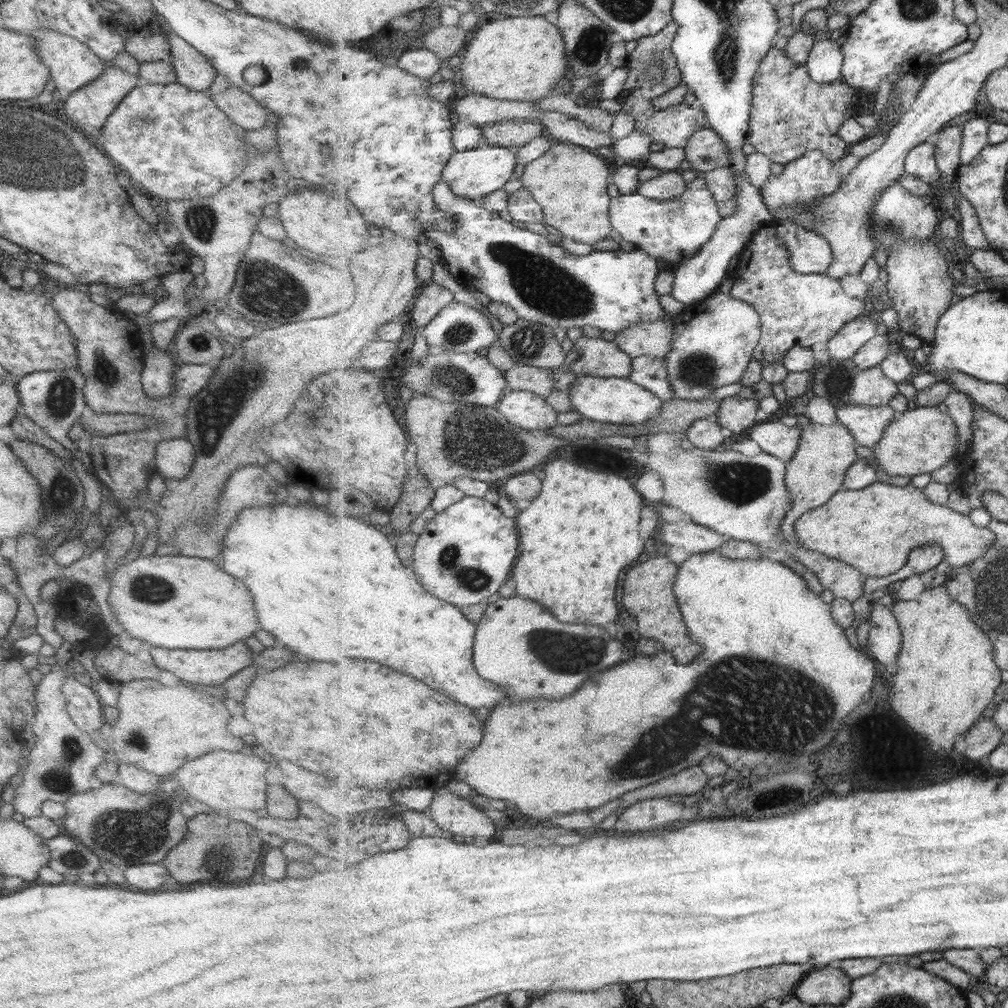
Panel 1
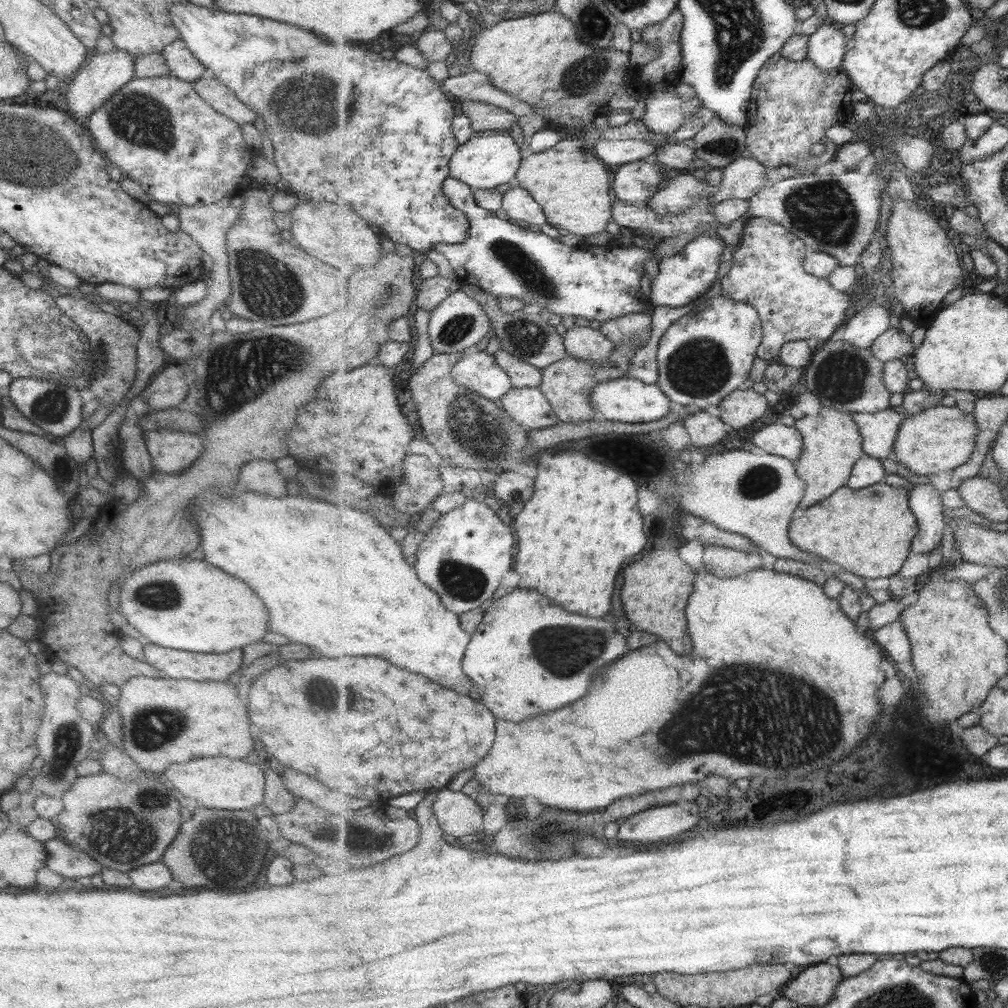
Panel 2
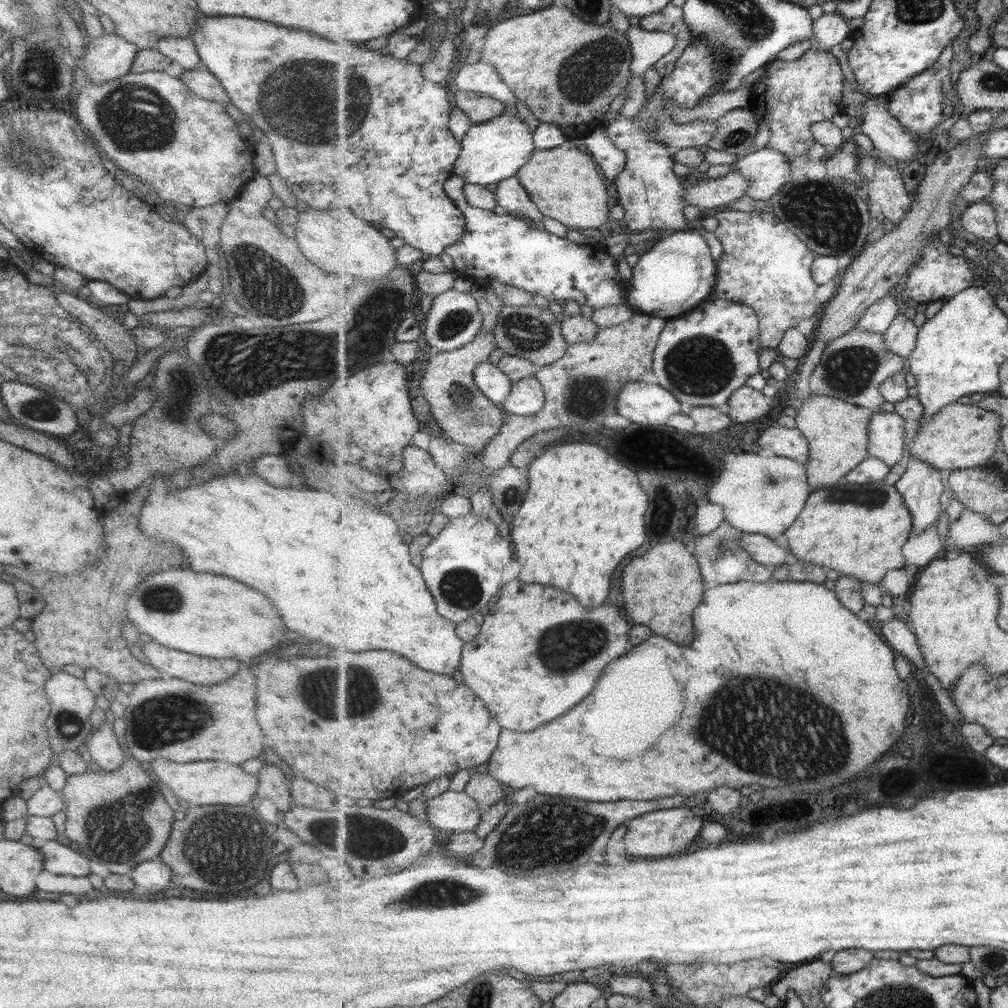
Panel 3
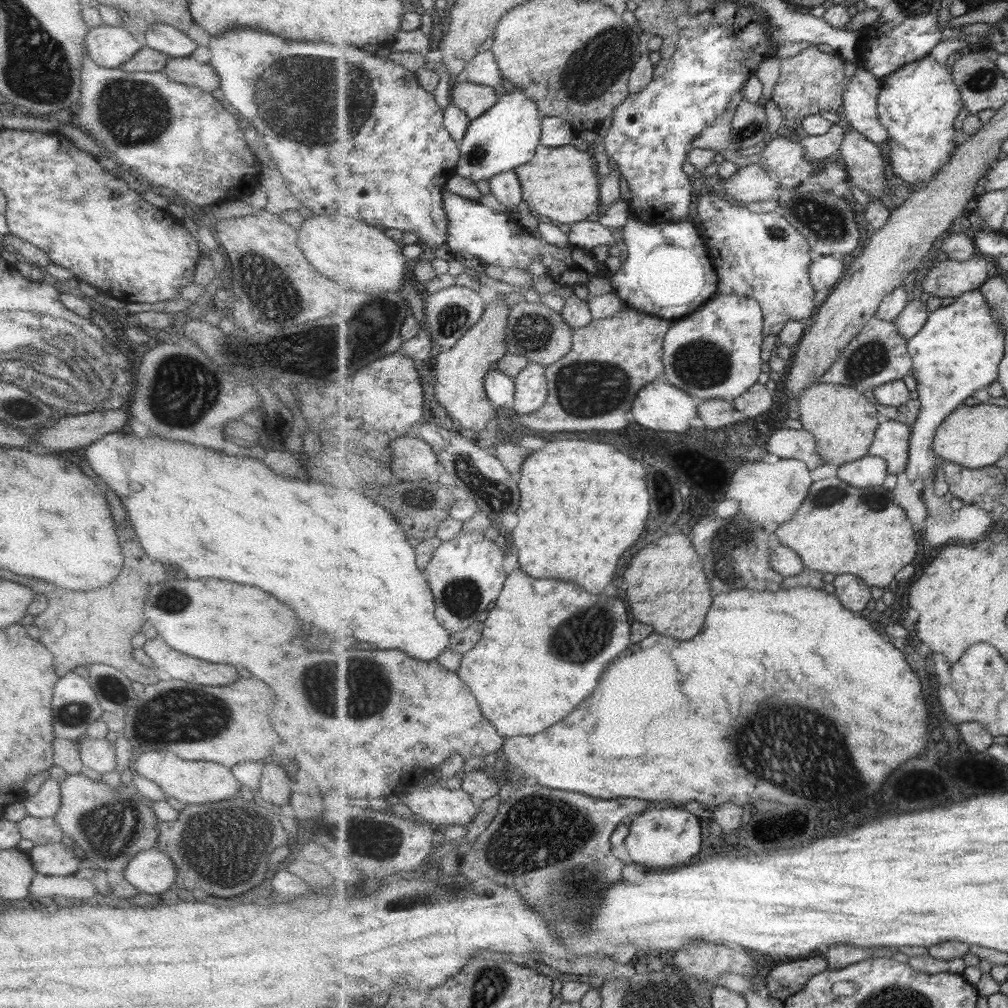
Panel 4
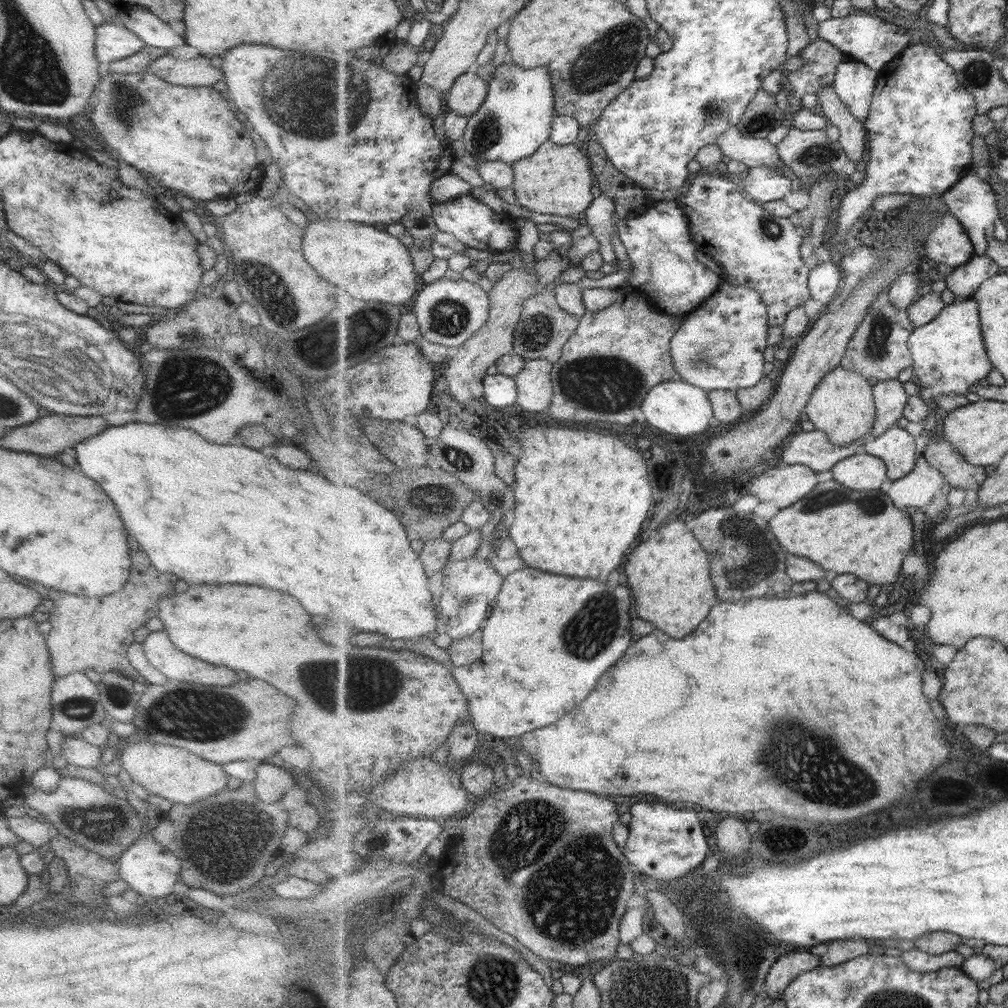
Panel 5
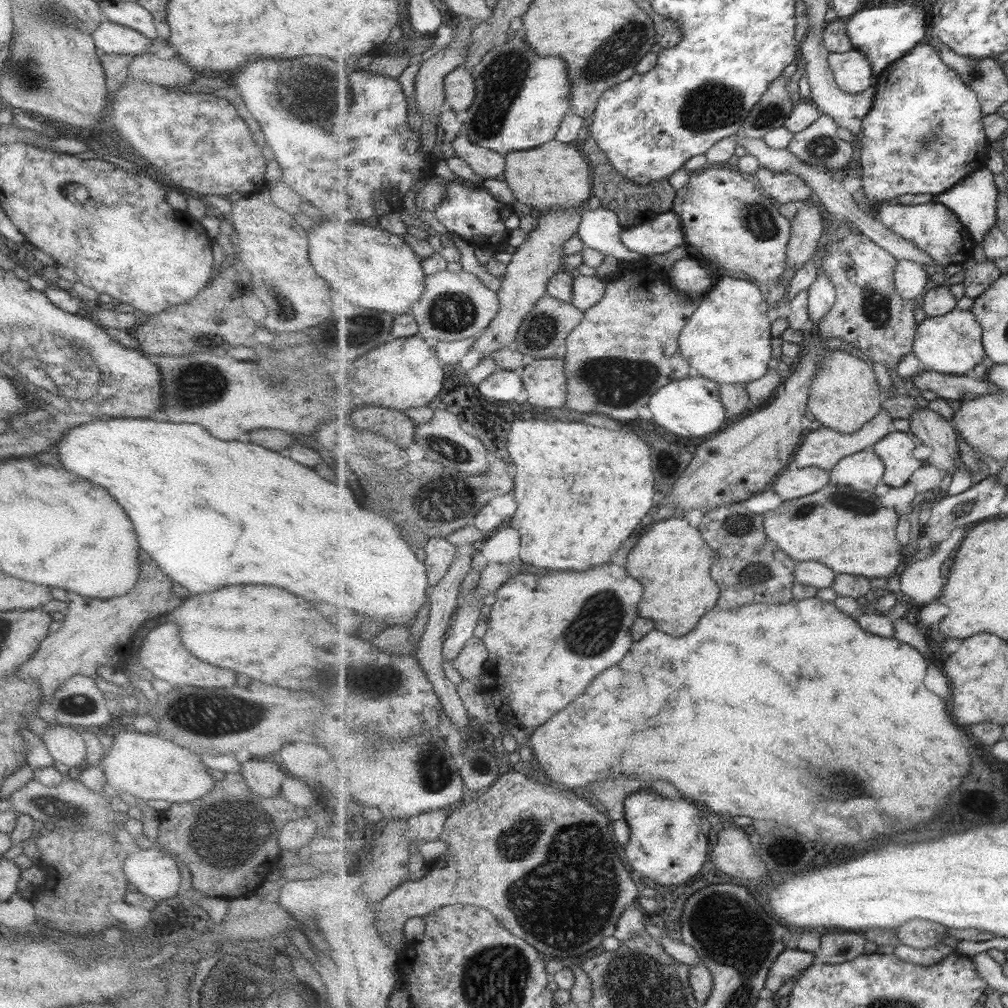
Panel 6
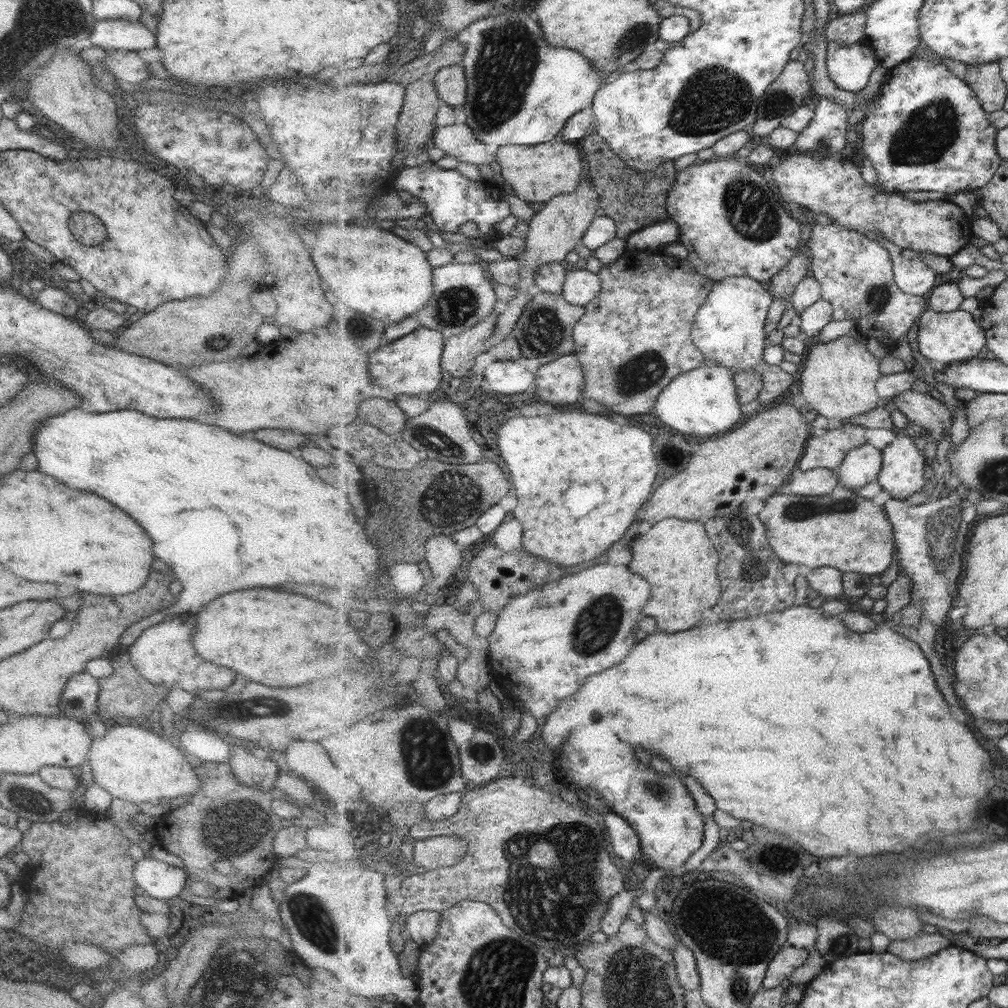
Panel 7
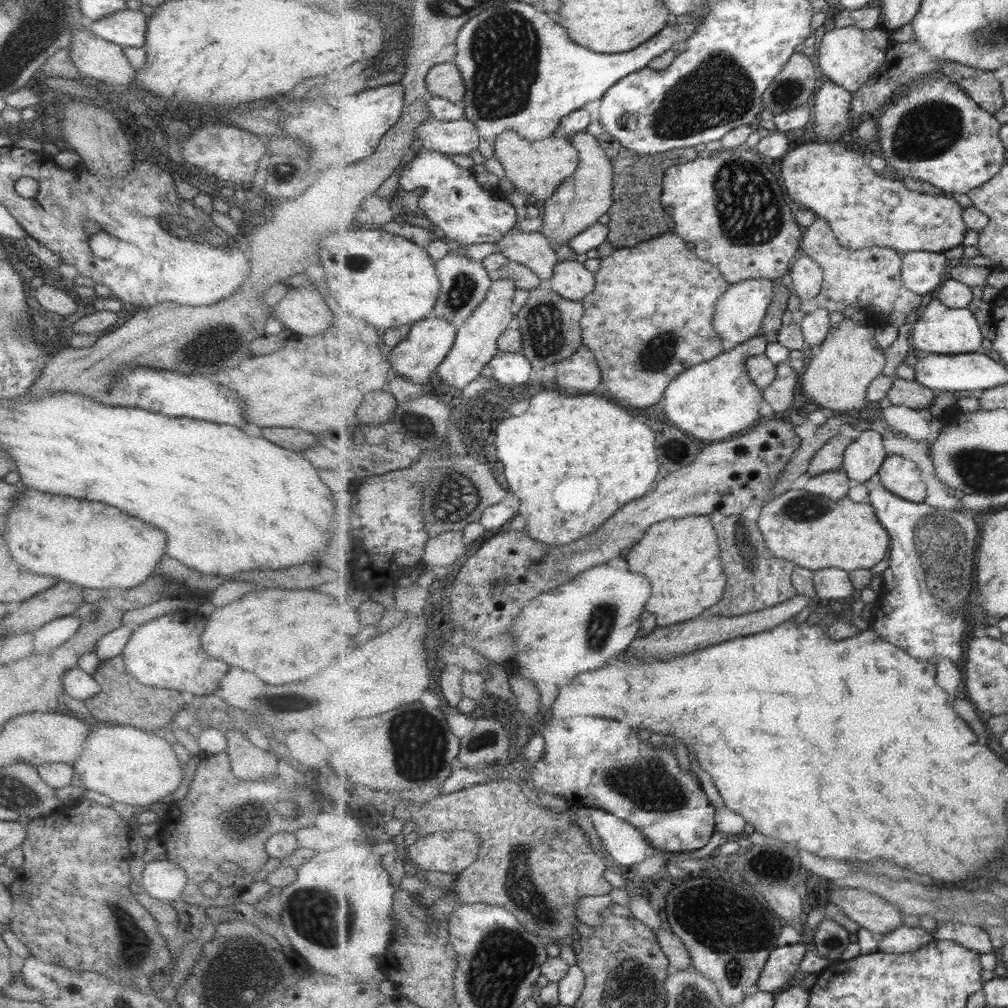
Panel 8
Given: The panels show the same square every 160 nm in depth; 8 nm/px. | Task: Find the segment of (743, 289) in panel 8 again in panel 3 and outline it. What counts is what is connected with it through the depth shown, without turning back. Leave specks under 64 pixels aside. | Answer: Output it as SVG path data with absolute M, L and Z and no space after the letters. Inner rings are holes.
M712 297L684 316L670 319L656 350L653 374L681 402L725 409L732 395L760 371L760 317L749 305Z

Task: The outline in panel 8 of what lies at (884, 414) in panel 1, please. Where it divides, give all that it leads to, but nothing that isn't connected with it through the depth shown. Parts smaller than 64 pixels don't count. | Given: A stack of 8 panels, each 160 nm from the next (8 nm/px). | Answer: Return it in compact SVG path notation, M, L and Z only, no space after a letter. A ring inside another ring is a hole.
M888 456L878 472L877 480L893 494L913 503L927 500L927 486L921 480L917 464L904 456Z

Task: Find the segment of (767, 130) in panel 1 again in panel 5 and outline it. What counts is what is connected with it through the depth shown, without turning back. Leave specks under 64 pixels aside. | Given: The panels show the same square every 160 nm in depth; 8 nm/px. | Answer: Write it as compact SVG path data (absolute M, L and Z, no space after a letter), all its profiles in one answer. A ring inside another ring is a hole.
M820 36L806 46L800 56L807 62L787 76L785 86L790 95L797 98L817 95L821 89L834 86L837 66L847 60L847 54L836 44Z

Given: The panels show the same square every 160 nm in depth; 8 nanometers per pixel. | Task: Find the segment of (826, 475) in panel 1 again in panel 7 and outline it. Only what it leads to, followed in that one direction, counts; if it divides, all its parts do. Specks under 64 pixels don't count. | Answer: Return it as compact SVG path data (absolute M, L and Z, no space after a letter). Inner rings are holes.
M855 331L827 343L818 342L808 350L803 371L797 374L802 396L831 423L847 422L855 415L868 413L879 406L880 396L876 389L881 378L879 362L865 347L864 338Z

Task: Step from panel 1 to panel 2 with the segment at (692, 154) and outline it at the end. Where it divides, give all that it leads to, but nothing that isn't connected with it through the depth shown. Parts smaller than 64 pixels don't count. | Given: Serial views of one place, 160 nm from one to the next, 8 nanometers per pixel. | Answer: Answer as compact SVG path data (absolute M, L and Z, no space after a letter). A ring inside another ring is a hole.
M708 116L708 121L704 129L697 134L696 158L700 158L707 163L707 169L723 169L728 164L735 162L743 156L743 152L748 150L748 134L746 126L730 125L726 120L719 116Z

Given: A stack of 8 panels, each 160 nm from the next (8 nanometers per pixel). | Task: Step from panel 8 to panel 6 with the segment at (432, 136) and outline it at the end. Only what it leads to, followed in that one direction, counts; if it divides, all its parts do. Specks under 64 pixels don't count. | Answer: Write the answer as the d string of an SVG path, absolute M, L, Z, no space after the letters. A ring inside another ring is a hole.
M464 131L459 133L451 144L456 150L456 156L468 162L484 179L497 178L506 171L506 157L494 150L473 144Z

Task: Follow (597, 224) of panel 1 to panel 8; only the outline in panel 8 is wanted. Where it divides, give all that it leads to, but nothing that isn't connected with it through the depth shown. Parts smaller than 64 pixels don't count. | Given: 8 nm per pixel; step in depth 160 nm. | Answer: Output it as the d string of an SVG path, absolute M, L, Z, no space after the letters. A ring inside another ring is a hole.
M506 130L495 138L495 155L505 170L505 176L512 180L511 184L519 190L524 191L529 196L547 201L557 189L567 180L578 168L580 163L580 152L575 148L570 138L563 135L553 134L545 140L530 141L516 130Z

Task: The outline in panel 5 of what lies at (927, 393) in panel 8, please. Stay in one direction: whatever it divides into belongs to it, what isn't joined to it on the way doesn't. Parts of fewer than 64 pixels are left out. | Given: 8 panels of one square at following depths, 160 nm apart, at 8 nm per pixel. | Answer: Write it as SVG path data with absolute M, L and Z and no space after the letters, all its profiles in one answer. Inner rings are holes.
M933 434L932 439L926 444L923 456L931 466L945 475L948 488L961 487L978 491L989 476L985 467L970 463L944 434Z

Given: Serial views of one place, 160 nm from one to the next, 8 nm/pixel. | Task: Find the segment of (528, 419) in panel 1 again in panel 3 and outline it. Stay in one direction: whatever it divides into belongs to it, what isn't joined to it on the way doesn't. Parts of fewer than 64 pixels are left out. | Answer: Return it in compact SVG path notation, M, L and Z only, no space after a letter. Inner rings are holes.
M531 375L514 382L512 394L501 406L507 414L528 417L541 412L545 403L546 394L542 382Z

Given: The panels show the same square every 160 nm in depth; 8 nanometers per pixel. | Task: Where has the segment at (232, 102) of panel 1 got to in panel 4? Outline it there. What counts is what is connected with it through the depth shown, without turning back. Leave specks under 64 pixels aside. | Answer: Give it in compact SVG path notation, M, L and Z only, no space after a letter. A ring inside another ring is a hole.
M189 56L168 57L159 71L173 82L196 86L207 92L220 88L220 78L215 71L211 72L211 65L199 64Z

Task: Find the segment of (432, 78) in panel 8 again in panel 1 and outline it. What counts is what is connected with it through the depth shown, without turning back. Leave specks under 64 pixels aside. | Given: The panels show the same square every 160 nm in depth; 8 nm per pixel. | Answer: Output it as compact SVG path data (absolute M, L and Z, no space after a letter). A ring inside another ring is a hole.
M506 118L482 129L483 143L518 150L534 138L546 136L545 126L529 119Z

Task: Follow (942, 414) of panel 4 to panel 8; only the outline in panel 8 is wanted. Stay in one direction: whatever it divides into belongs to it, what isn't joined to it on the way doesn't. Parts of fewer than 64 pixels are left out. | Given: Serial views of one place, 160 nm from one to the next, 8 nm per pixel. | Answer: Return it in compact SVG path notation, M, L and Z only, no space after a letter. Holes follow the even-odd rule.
M938 299L931 301L928 307L923 312L922 316L917 317L916 323L912 328L912 346L923 354L941 354L941 355L959 355L979 353L983 346L983 338L988 337L988 329L979 325L975 314L969 308L949 308Z

